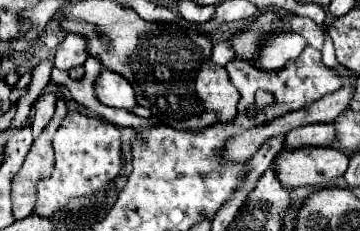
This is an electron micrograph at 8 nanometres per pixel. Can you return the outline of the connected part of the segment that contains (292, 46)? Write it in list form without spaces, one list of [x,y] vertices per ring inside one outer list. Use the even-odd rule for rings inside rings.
[[[275,31],[265,47],[259,51],[259,59],[255,65],[265,71],[279,71],[287,61],[297,59],[305,49],[305,39],[293,31]]]

